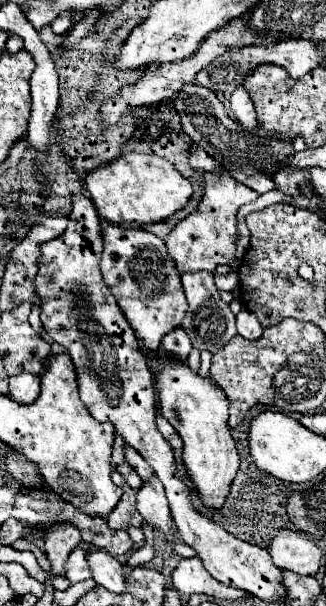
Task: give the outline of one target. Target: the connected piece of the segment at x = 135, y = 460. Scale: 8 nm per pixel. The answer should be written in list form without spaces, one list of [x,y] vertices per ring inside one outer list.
[[[123,445],[123,453],[125,453],[125,461],[137,471],[137,475],[139,475],[143,481],[147,481],[147,477],[153,475],[153,469],[149,469],[149,463],[147,463],[133,447]]]

